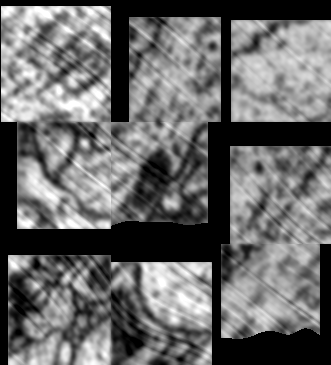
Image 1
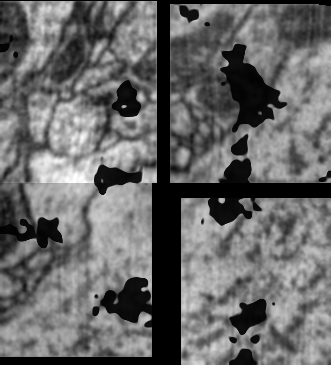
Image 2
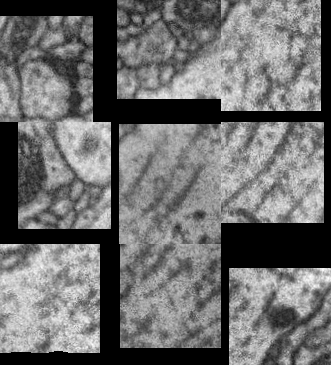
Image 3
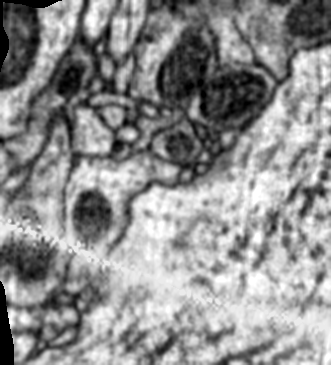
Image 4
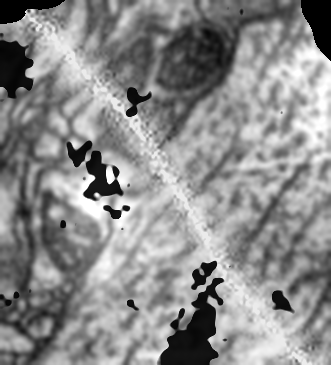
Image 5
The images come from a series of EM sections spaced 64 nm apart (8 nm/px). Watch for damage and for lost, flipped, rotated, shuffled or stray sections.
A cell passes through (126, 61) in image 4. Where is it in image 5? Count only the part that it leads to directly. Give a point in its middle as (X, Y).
(71, 106)

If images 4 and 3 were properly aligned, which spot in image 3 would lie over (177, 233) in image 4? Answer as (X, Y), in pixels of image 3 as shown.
(168, 169)

